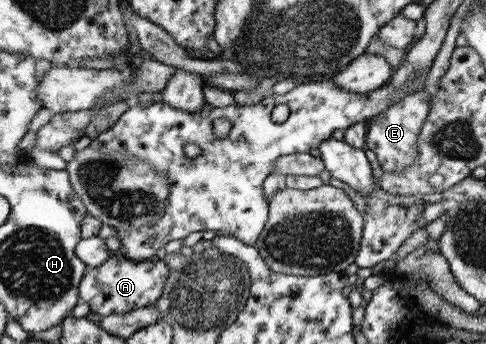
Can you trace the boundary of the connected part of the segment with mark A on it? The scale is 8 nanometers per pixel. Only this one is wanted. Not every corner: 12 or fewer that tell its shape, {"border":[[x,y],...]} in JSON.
{"border":[[112,254],[77,288],[90,312],[154,307],[167,266]]}

